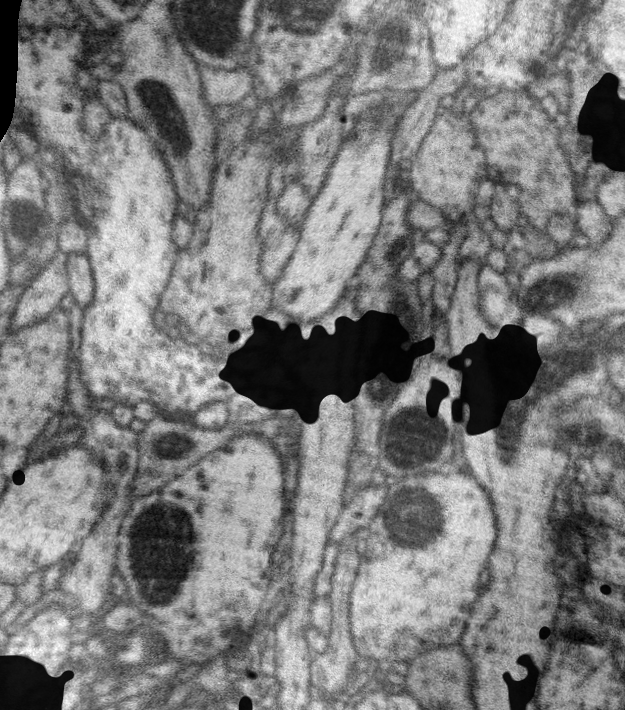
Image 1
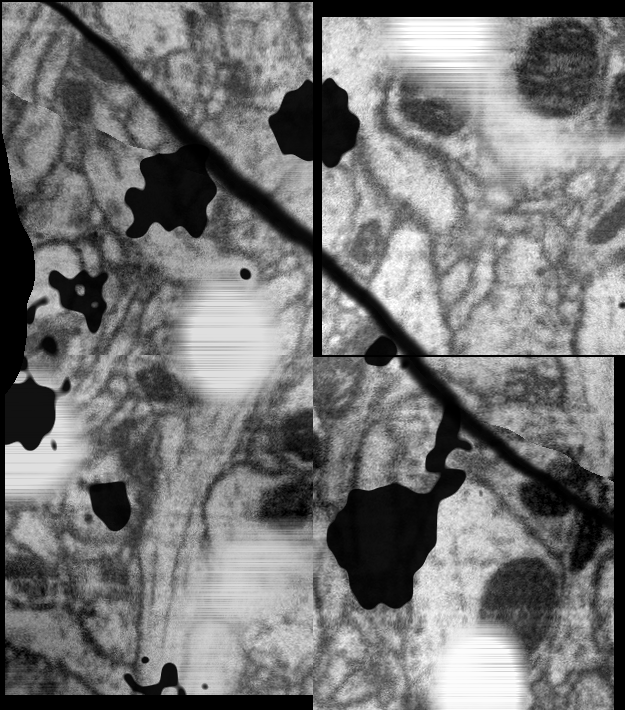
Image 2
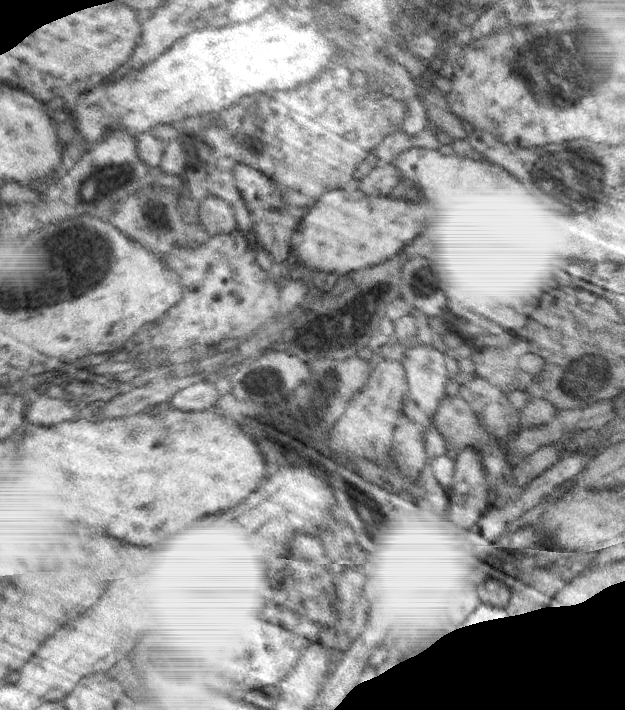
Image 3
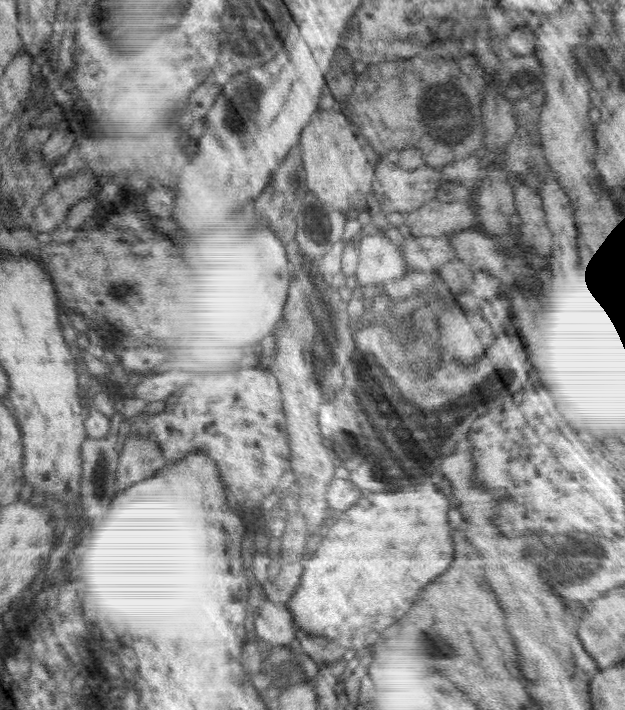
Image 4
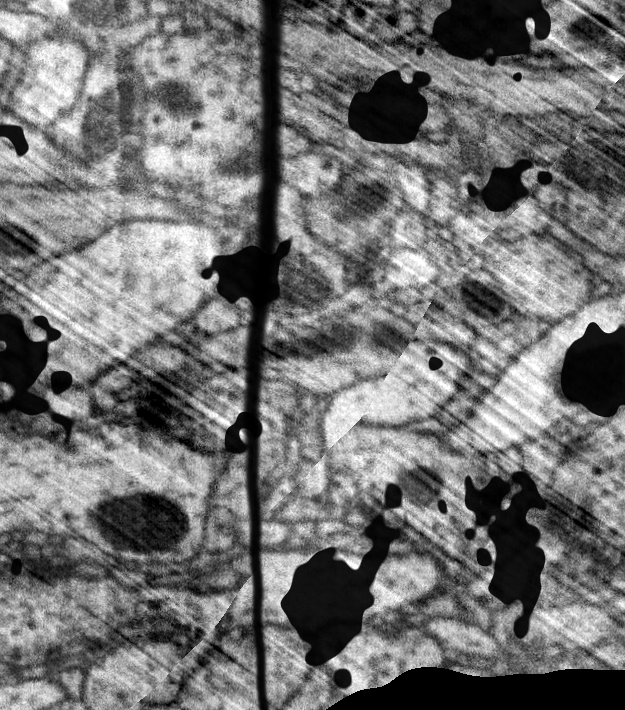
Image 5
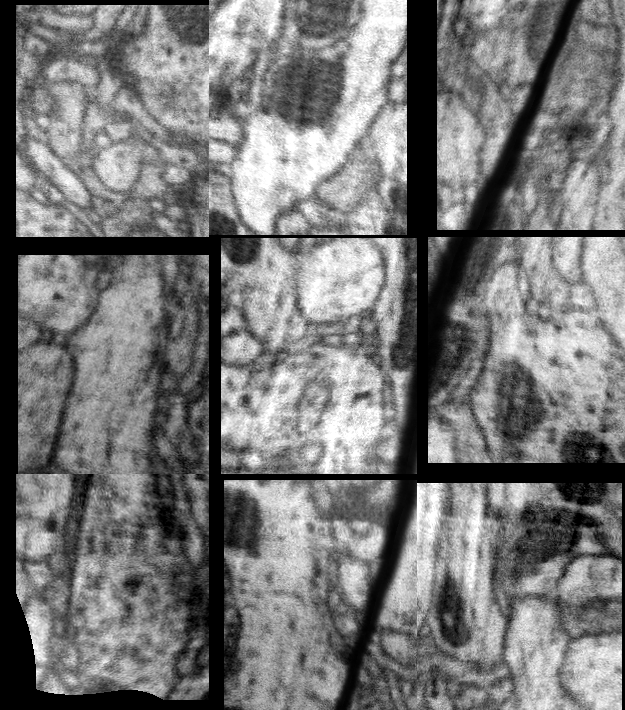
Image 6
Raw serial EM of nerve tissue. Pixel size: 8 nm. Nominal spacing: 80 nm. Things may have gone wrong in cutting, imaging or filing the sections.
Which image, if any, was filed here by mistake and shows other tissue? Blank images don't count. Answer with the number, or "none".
none

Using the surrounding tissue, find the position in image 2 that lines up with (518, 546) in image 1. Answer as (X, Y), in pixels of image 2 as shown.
(179, 509)

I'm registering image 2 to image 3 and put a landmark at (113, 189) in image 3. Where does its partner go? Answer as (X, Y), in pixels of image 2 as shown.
(581, 529)

